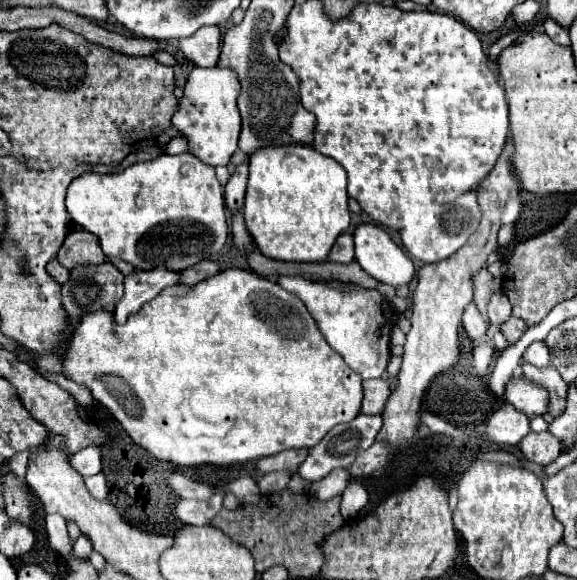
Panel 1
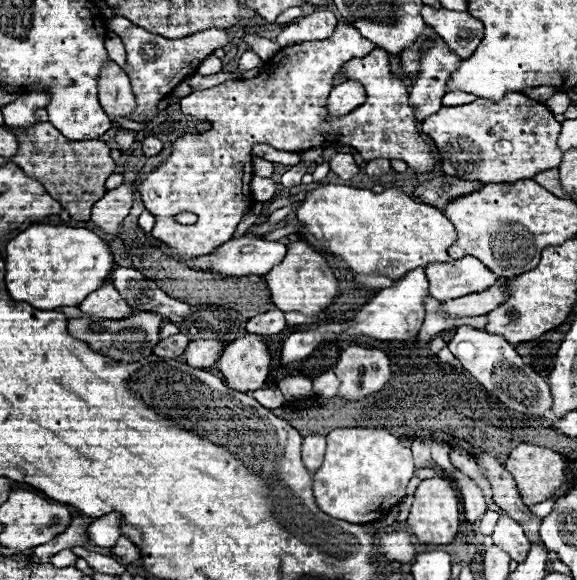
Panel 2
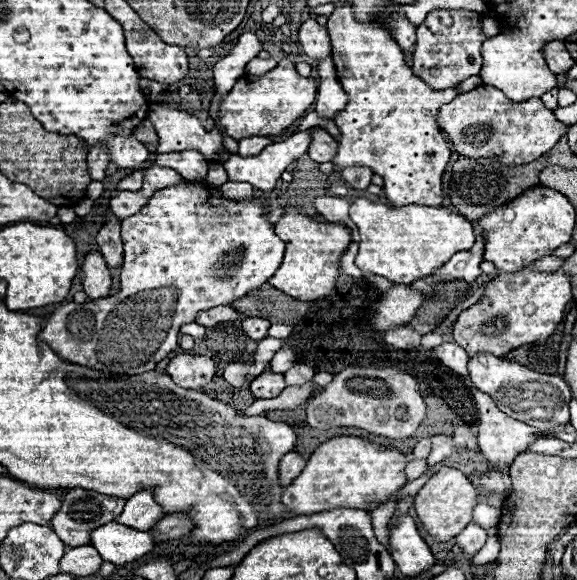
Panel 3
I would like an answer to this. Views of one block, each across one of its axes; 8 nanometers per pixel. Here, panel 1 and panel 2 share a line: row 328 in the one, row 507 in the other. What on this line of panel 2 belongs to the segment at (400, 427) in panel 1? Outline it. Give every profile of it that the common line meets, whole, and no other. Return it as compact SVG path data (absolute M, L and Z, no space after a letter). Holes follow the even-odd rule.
M440 476L422 480L416 488L406 526L408 526L410 534L420 544L444 544L444 546L450 544L458 532L458 526L460 526L458 496L456 496L456 490L452 488L452 482L448 482L446 478L440 478Z

